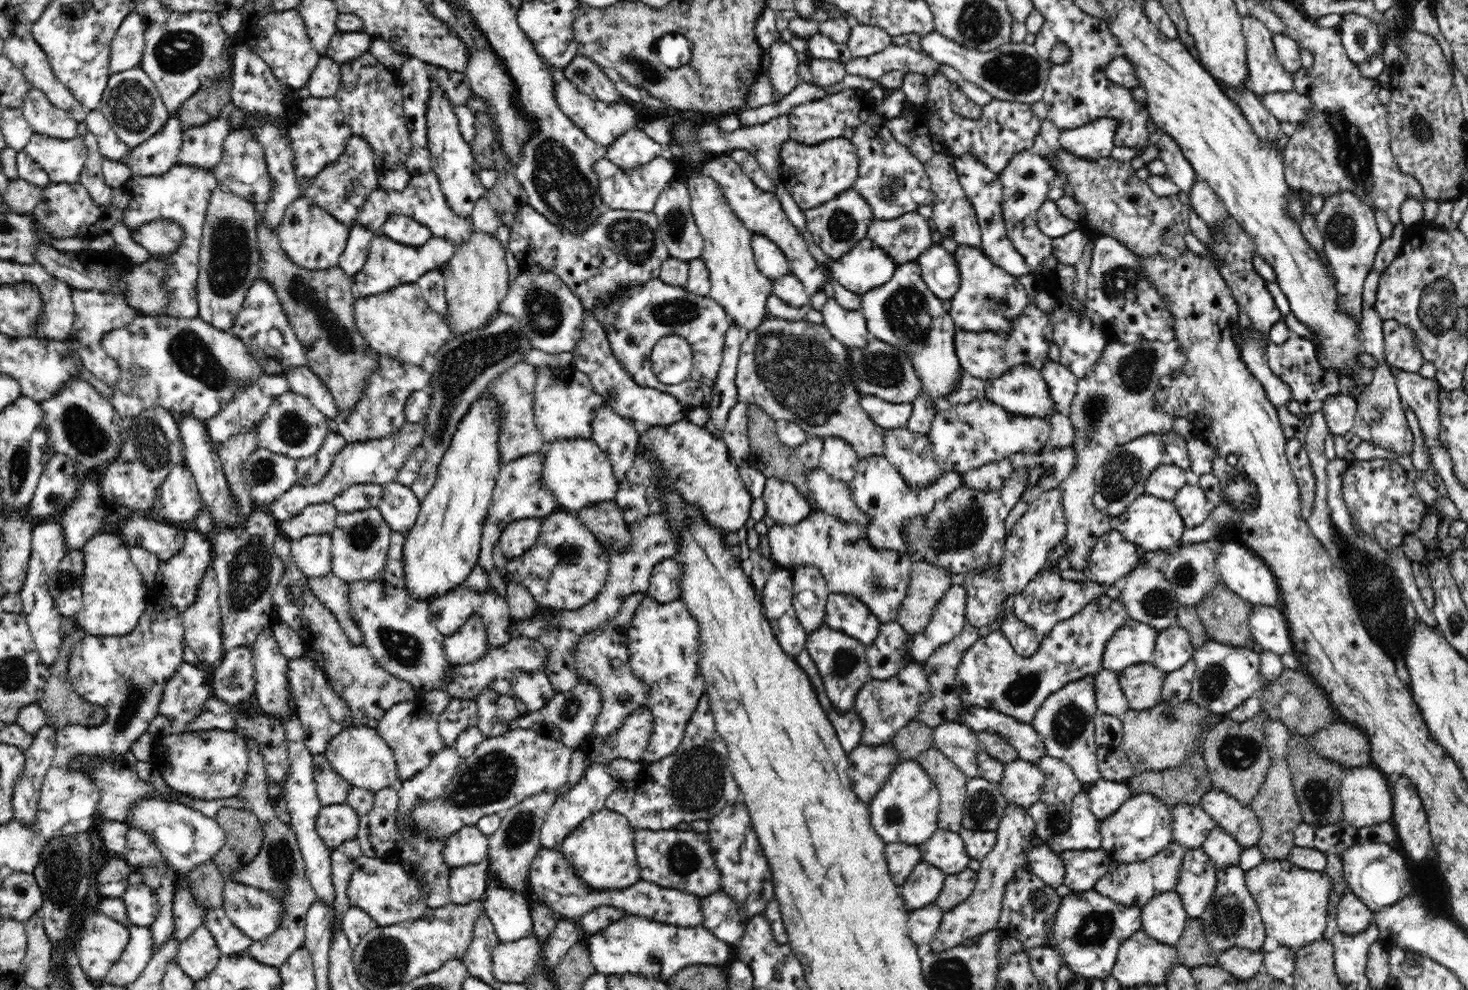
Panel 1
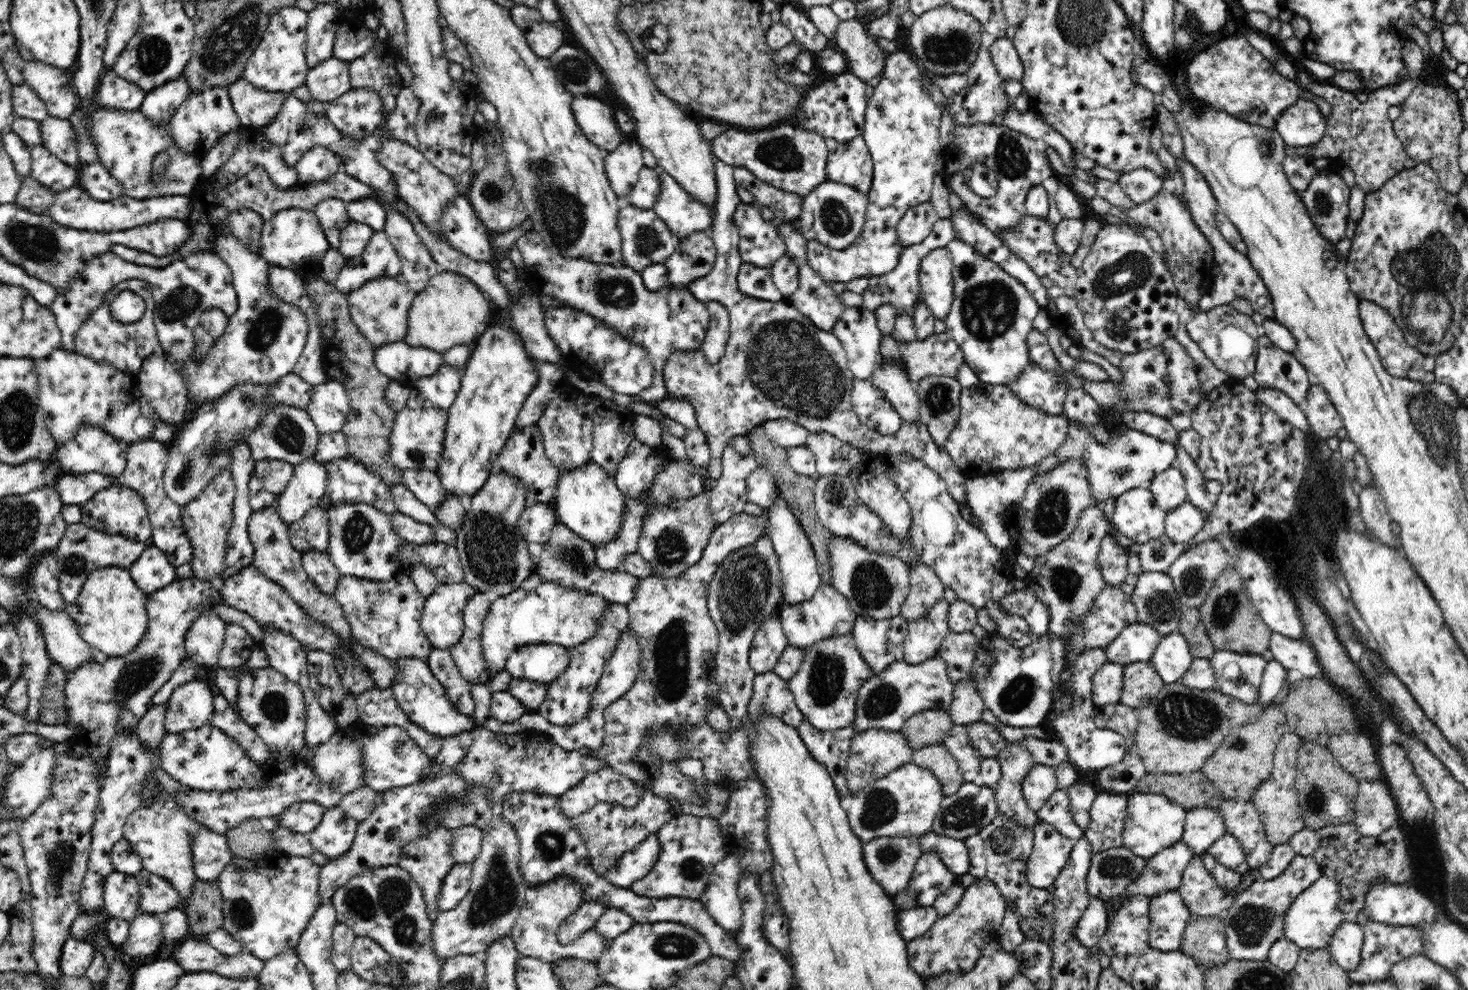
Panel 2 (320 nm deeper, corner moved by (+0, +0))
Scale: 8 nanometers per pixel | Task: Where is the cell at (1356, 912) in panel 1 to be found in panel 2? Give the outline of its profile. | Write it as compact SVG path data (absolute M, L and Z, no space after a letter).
M1344 921L1332 935L1328 949L1344 972L1352 974L1360 964L1364 942L1363 927L1356 921Z

